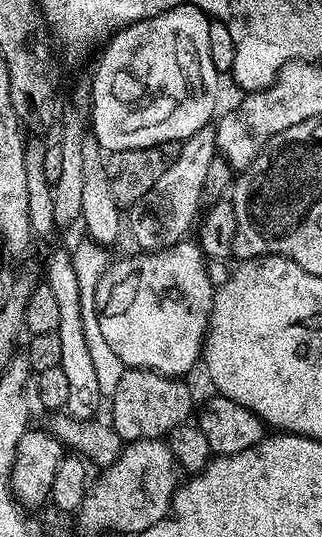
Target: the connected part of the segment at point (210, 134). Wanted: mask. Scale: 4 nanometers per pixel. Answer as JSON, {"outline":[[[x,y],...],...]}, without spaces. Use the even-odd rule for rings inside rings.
{"outline":[[[211,127],[197,131],[180,144],[179,157],[173,167],[169,167],[169,171],[165,171],[165,175],[157,179],[157,183],[145,198],[145,204],[138,210],[140,213],[135,226],[132,229],[130,226],[129,233],[135,236],[140,250],[168,249],[190,234],[187,232],[190,231],[191,224],[194,221],[196,224],[201,213],[205,175],[209,172],[209,163],[213,163],[216,155],[215,130]]]}

